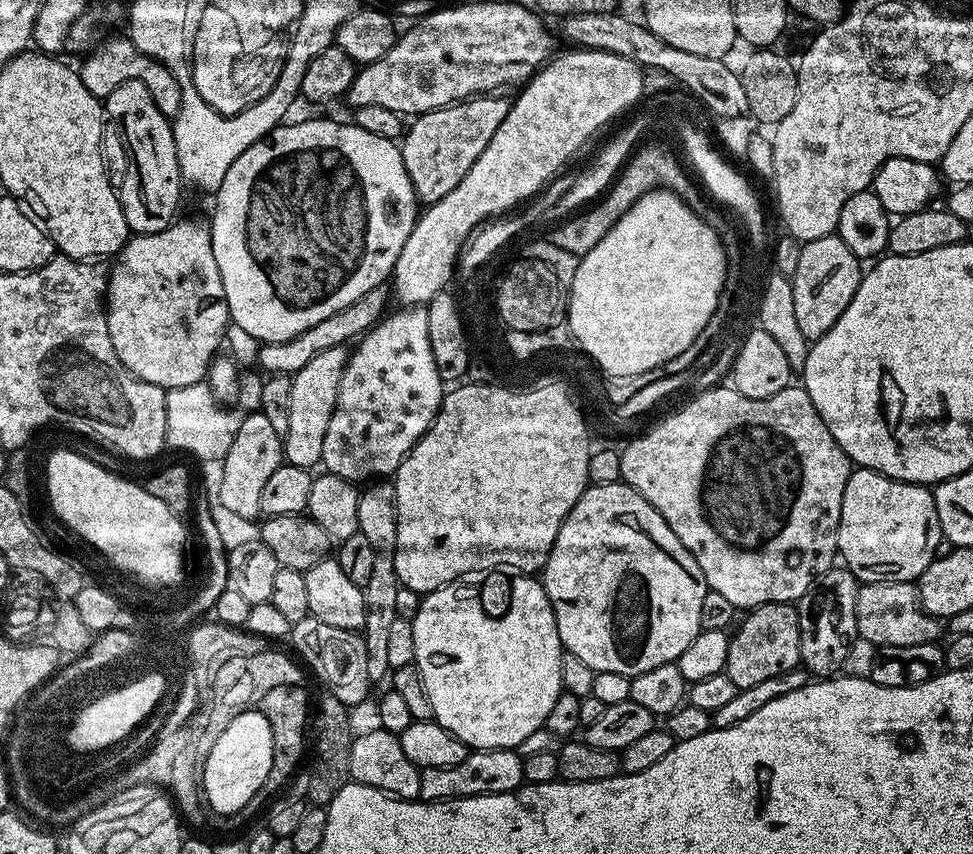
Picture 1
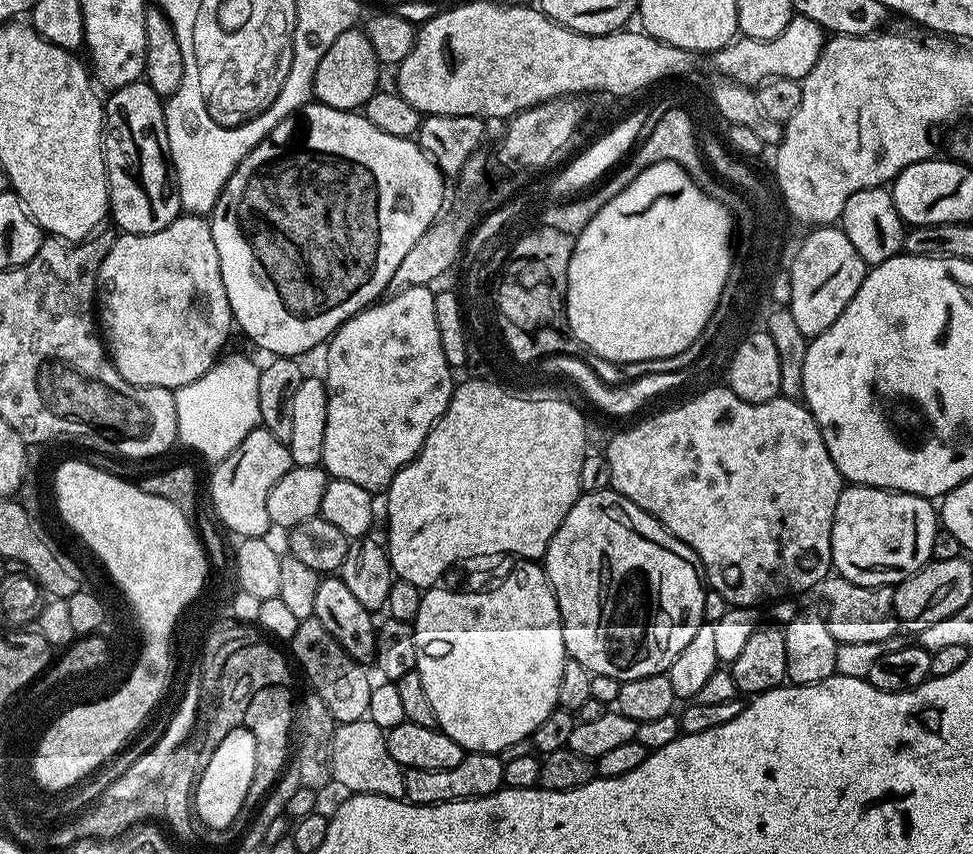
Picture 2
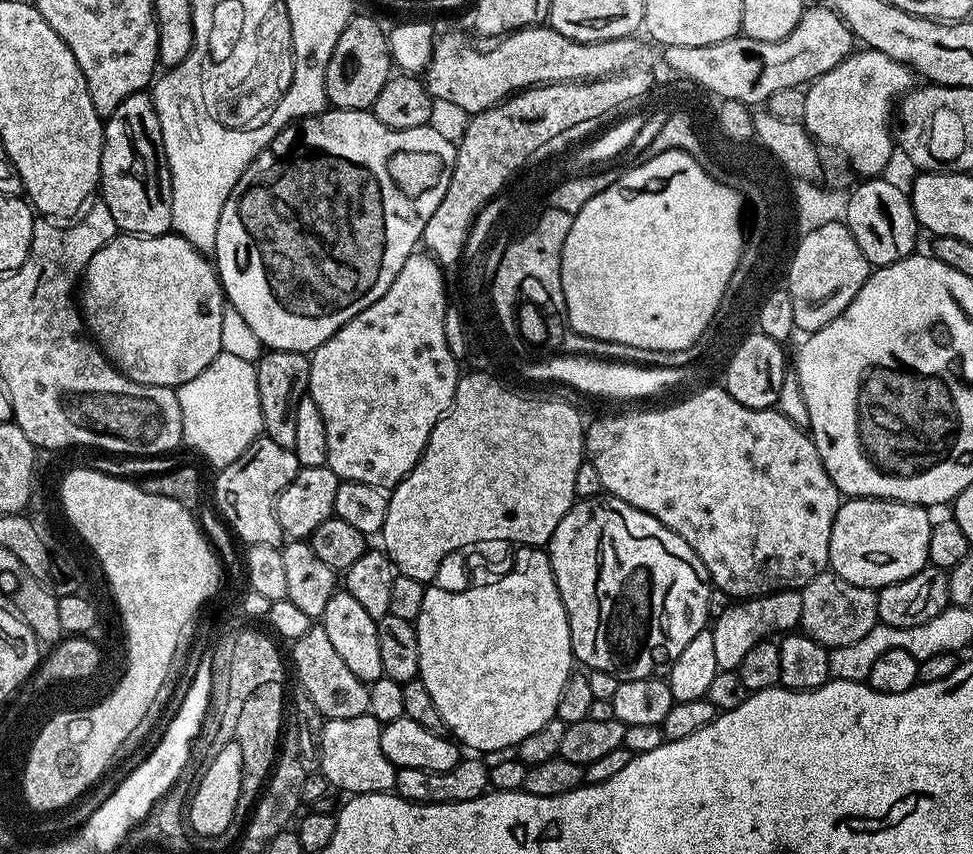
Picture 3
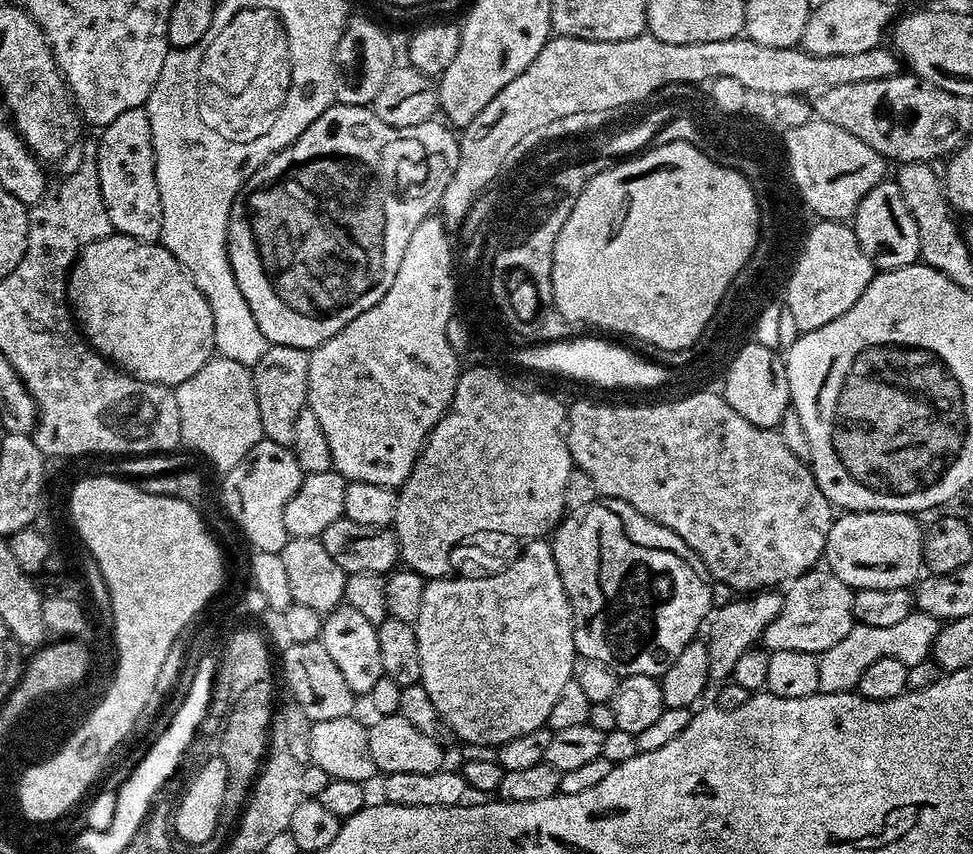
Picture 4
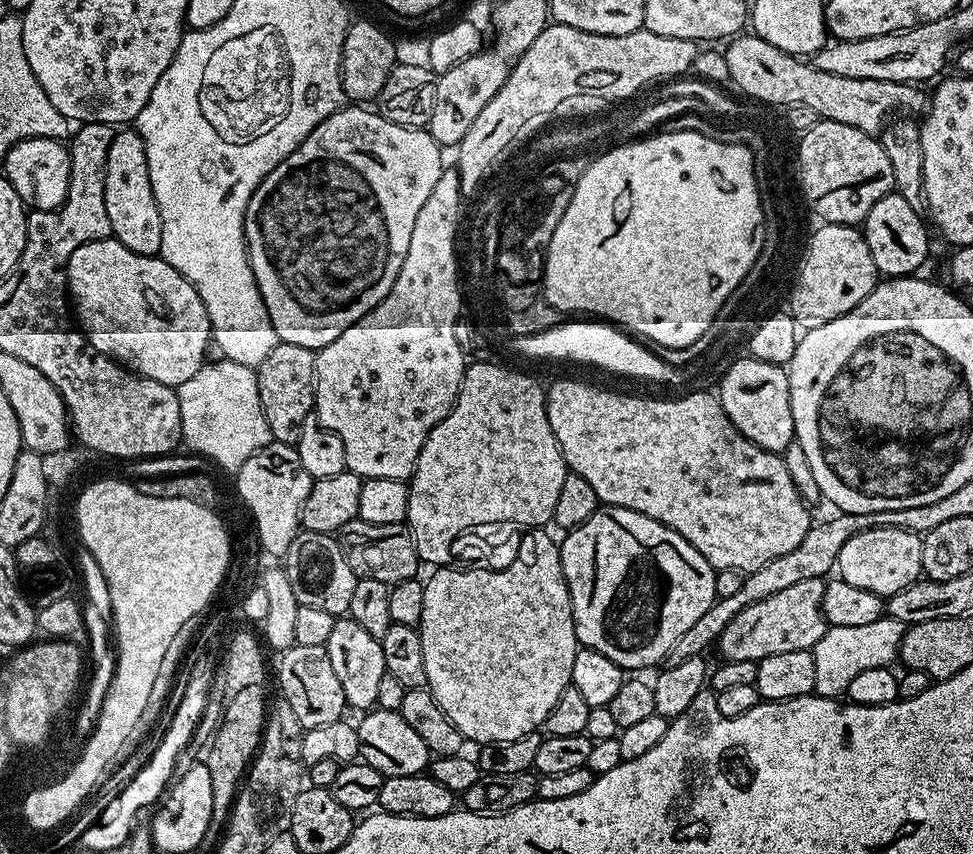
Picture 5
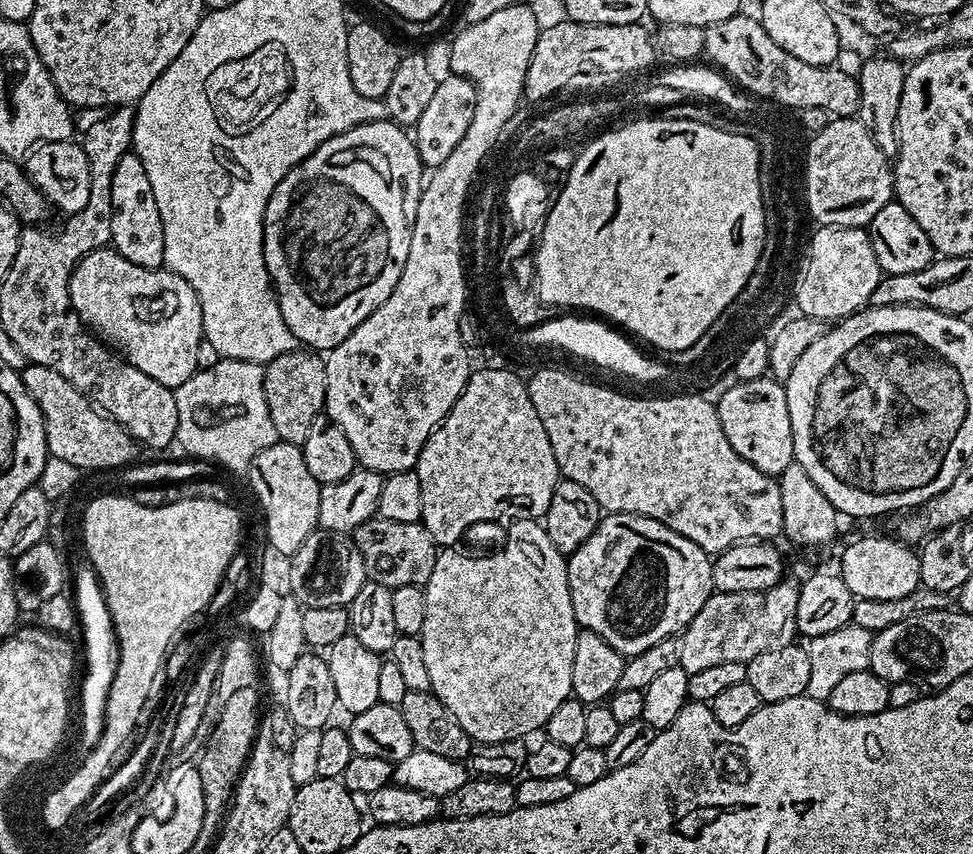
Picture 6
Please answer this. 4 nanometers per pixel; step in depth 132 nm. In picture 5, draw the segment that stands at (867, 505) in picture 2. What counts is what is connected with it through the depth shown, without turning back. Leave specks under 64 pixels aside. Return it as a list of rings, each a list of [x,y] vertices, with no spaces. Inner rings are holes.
[[[874,528],[851,536],[840,551],[839,575],[847,584],[867,588],[868,591],[879,593],[884,598],[893,596],[918,576],[918,556],[913,545],[911,548],[907,544],[907,540],[910,540],[909,533],[898,528]]]

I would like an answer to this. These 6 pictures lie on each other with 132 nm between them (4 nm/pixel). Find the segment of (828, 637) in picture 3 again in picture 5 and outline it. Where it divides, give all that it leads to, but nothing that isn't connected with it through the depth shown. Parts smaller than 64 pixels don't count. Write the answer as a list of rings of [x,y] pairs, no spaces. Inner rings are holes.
[[[818,577],[809,578],[804,582],[795,583],[796,588],[789,586],[786,590],[781,590],[778,594],[773,594],[770,598],[754,602],[750,606],[734,617],[734,628],[743,626],[746,628],[746,659],[760,661],[770,654],[786,654],[787,651],[808,650],[817,644],[822,638],[826,627],[825,614],[823,612],[823,594],[825,581]]]

